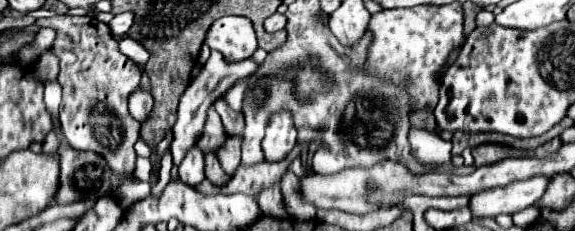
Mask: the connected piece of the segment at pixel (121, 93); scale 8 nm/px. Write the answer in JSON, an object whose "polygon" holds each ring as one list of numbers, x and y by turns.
{"polygon":[[52,16,52,18,38,18,36,26,48,26,56,30,56,40,50,48,52,54,60,58,60,84,64,84,64,102,60,106,60,124,62,124,62,134,66,142,76,148,76,150,94,150,102,154,112,168,112,188,108,190,110,196,114,196,116,186,120,184,120,176,126,172,134,170,134,144,138,140,138,130,140,122,134,122,128,112,128,94,136,90,140,84,140,66,126,58,118,50,118,42,114,40,108,24,90,18,90,16]]}

